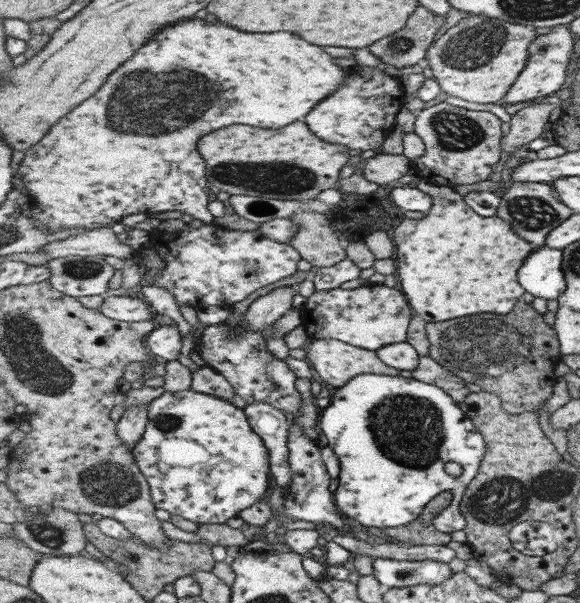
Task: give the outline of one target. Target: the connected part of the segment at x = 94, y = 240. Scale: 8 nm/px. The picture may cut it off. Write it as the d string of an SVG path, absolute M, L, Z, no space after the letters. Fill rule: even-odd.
M109 226L87 230L83 235L73 235L63 241L55 241L43 247L39 253L44 253L49 259L80 256L113 256L125 260L138 257L137 250L131 245L125 245L119 237L113 233Z

